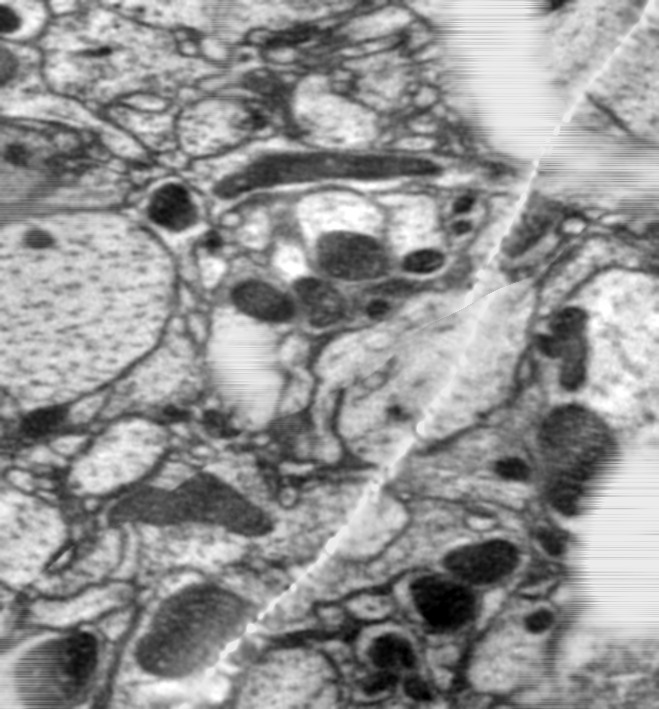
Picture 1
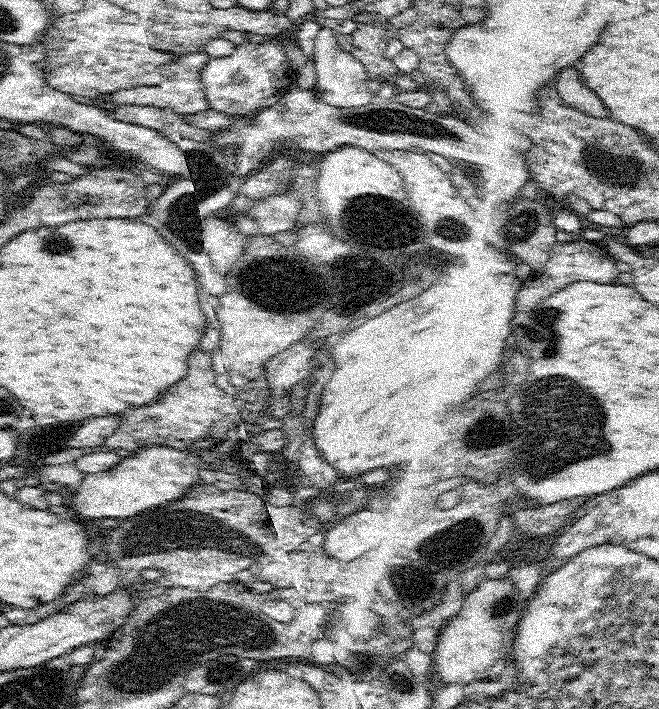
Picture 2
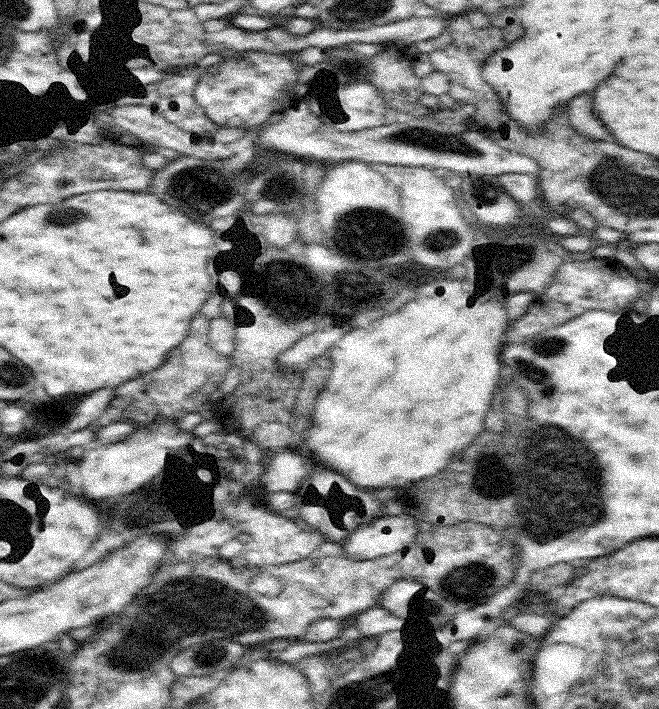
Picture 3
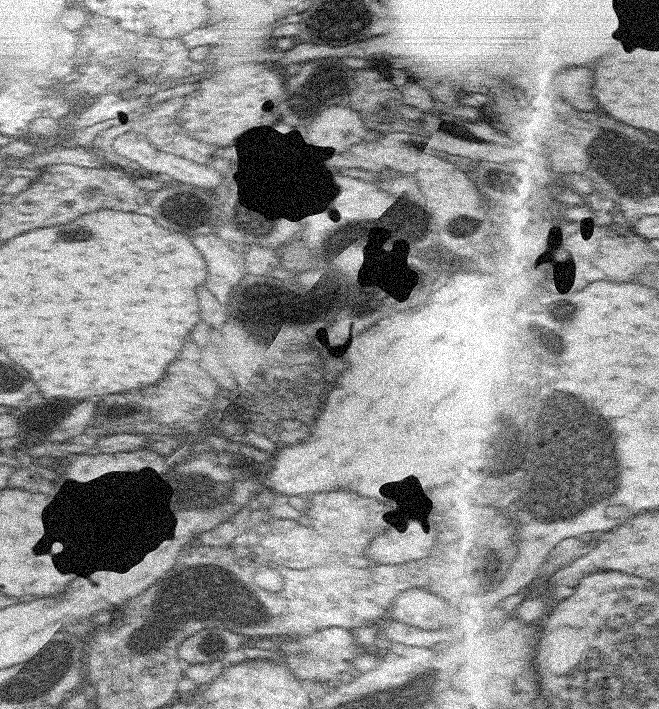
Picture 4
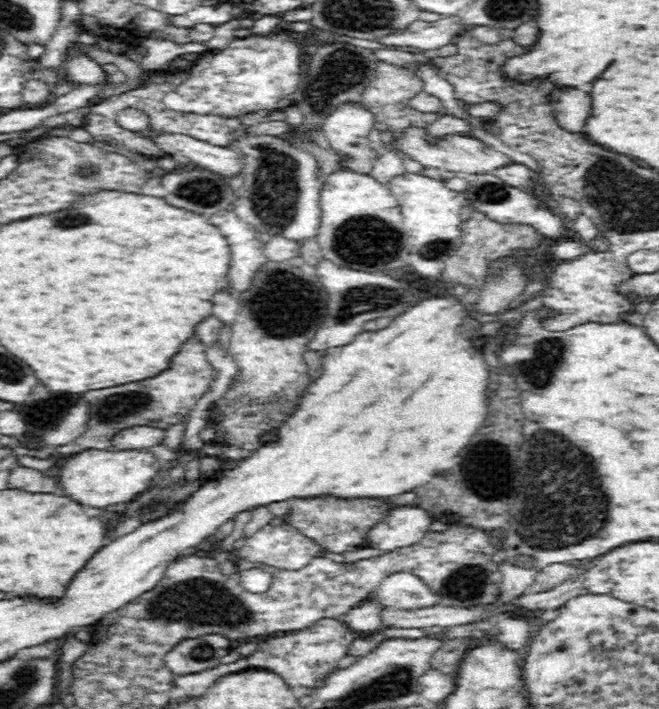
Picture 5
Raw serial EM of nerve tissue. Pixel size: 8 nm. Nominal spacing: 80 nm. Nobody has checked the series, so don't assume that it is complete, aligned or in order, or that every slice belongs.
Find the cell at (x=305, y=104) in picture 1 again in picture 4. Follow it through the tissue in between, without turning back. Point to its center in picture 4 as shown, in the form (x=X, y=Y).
(x=336, y=131)

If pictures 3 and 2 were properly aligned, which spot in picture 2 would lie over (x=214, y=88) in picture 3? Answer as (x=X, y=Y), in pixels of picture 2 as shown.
(x=218, y=69)

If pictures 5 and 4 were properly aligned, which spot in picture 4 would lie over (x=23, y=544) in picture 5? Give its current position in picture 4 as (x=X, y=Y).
(x=21, y=550)

